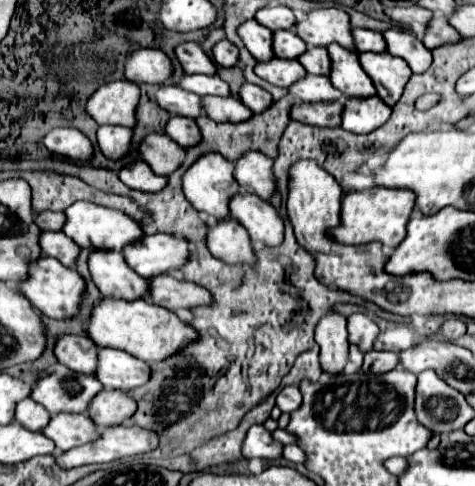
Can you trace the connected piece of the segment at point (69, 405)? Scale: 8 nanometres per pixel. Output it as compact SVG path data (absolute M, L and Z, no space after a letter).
M56 363L52 369L52 373L38 375L30 397L44 405L50 415L62 411L84 413L90 399L102 389L100 381L92 373L76 373L62 363Z

